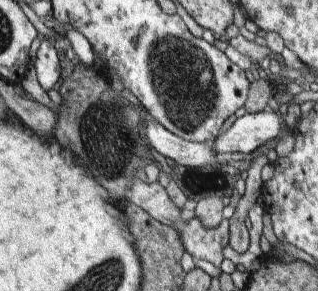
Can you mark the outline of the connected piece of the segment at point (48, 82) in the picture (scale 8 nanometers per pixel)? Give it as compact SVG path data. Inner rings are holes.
M42 38L41 47L35 55L34 66L37 72L37 80L45 92L49 92L61 79L60 63L55 41Z

